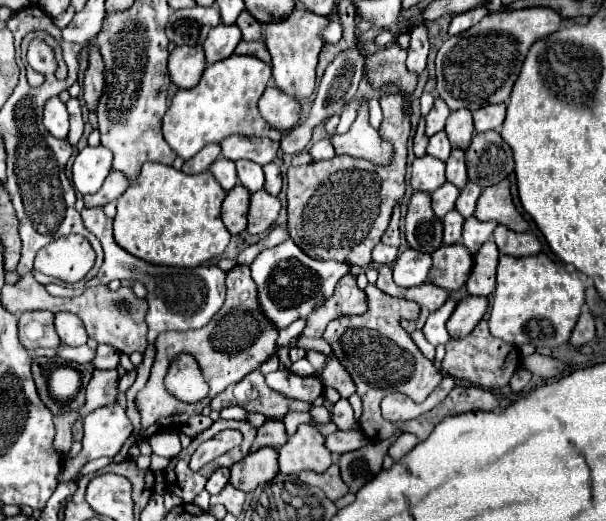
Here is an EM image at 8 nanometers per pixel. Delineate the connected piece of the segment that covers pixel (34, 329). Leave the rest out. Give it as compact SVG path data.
M49 310L23 312L19 316L19 340L27 350L35 348L57 348L61 344L55 326L53 314Z

